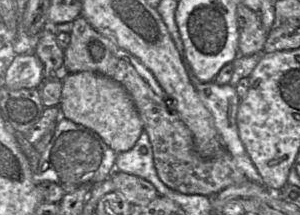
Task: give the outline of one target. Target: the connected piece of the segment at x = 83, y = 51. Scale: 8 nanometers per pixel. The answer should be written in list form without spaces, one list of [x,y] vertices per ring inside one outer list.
[[[79,16],[72,23],[70,43],[64,50],[68,72],[102,74],[119,82],[127,90],[149,135],[157,174],[166,186],[183,194],[215,196],[228,186],[249,181],[222,141],[218,152],[209,158],[203,158],[195,151],[192,132],[180,118],[174,101],[134,55],[97,32],[83,17]]]

